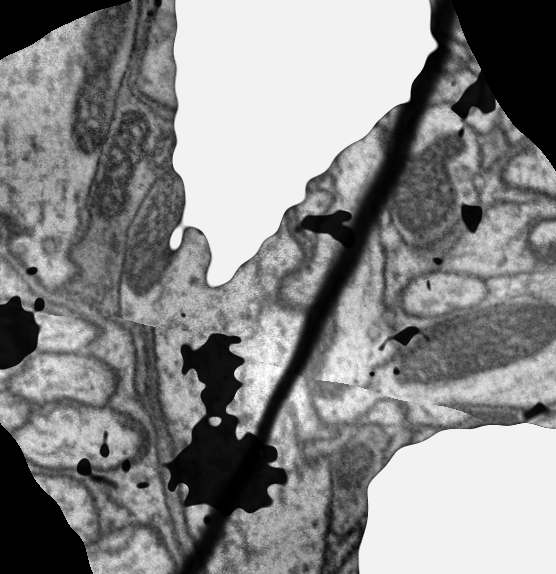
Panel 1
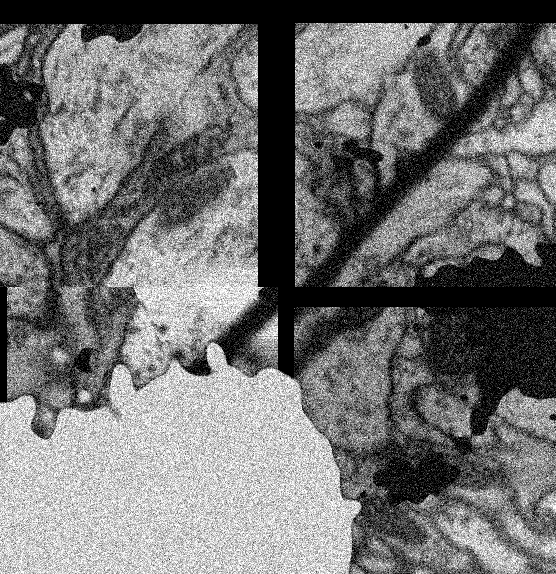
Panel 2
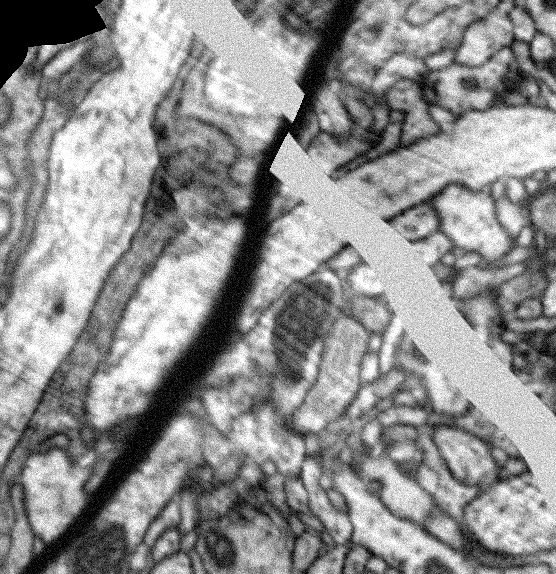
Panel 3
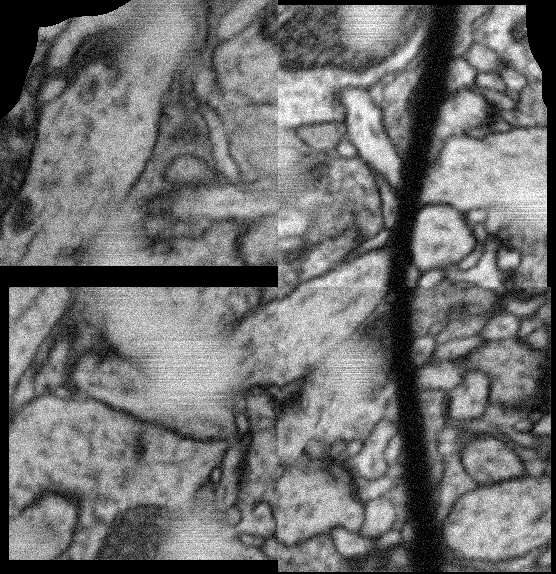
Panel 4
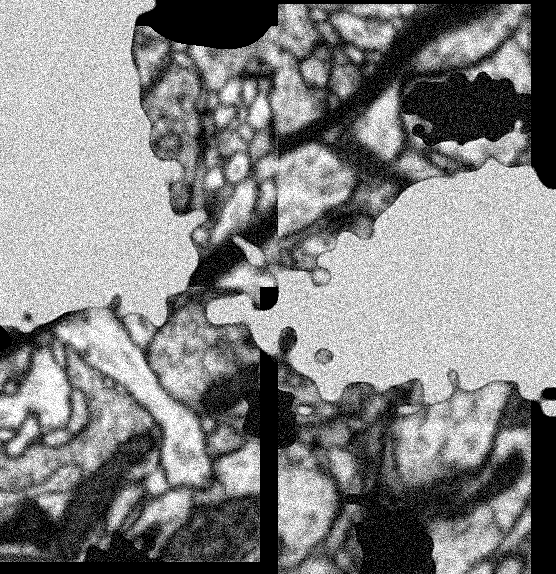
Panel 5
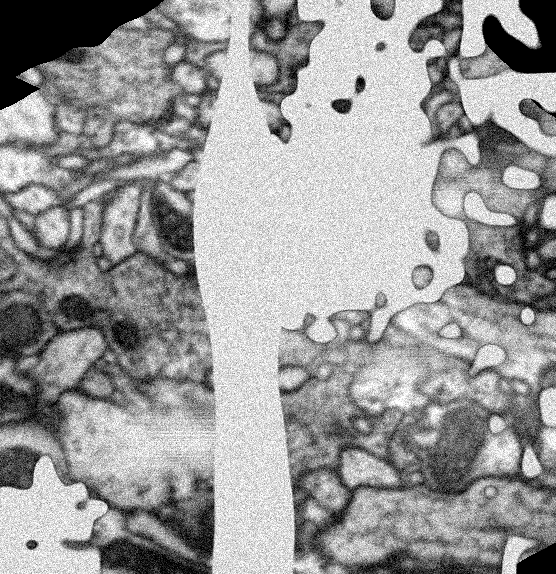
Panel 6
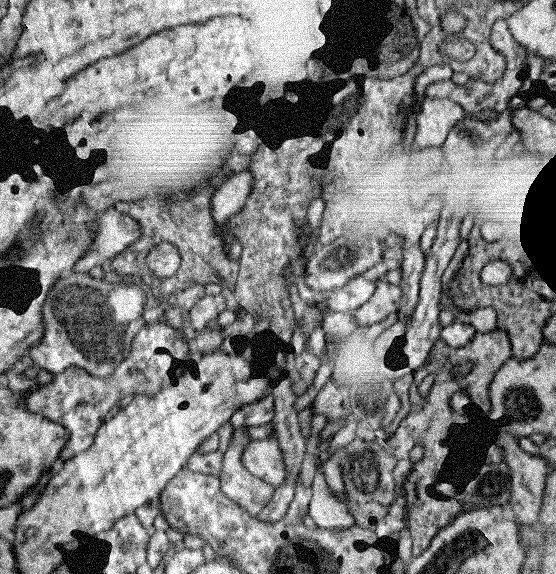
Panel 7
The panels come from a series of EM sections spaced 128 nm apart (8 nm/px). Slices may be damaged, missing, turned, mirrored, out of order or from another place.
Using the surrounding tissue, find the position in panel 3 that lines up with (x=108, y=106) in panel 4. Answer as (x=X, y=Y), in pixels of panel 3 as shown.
(x=110, y=146)

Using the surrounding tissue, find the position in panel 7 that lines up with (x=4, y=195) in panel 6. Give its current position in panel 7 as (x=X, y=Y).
(x=498, y=95)

